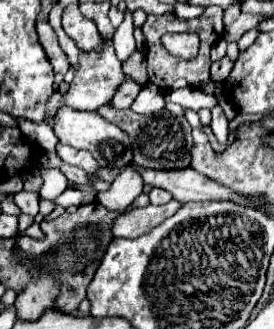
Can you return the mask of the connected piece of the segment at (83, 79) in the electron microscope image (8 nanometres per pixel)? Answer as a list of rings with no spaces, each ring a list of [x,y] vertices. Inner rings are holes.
[[[109,37],[105,39],[105,51],[79,51],[79,69],[65,93],[55,89],[55,93],[49,97],[45,105],[45,113],[49,113],[55,107],[73,107],[73,109],[85,109],[85,111],[95,111],[97,107],[109,103],[115,95],[117,85],[123,81],[123,69],[121,61],[115,55],[113,41]]]

